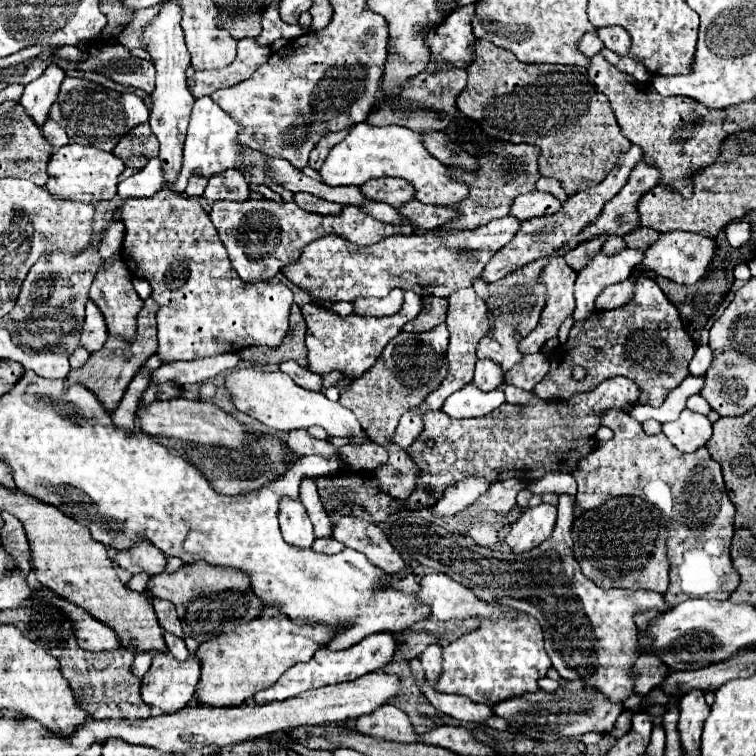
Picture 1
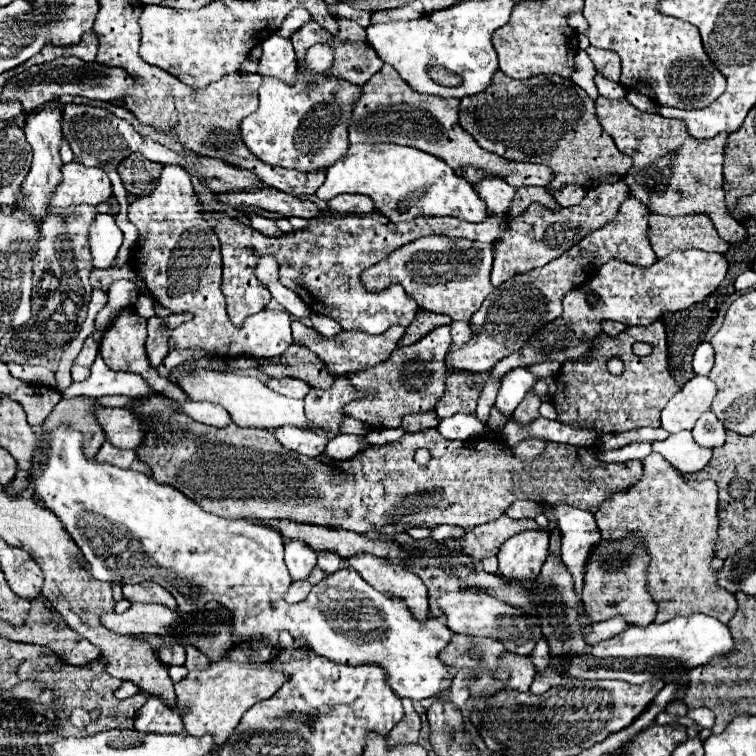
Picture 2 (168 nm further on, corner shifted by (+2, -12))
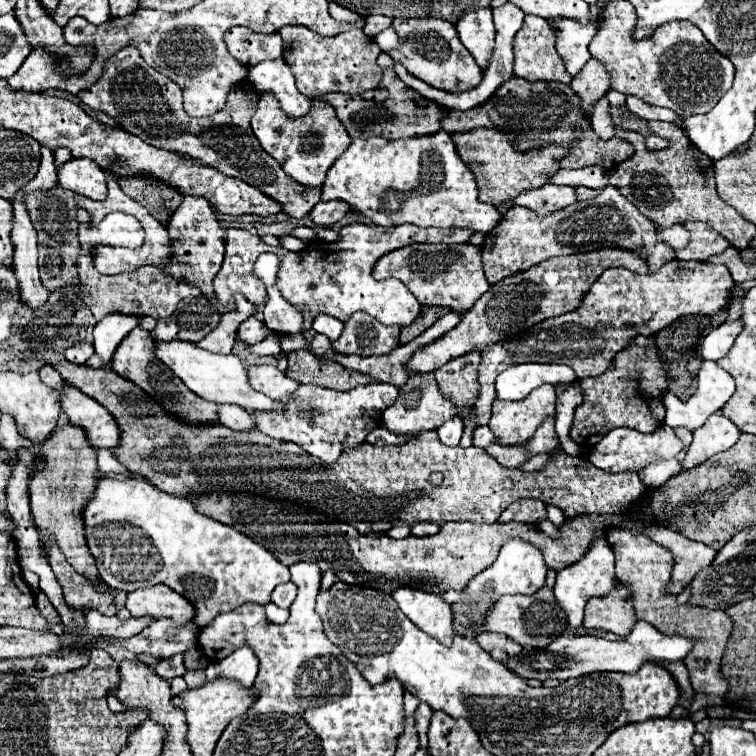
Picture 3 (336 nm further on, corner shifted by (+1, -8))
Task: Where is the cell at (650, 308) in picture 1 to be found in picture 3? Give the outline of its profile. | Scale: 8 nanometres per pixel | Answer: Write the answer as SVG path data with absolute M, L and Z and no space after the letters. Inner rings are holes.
M631 344L615 356L615 362L603 376L585 378L579 382L585 400L575 412L575 422L571 428L571 438L579 444L591 445L591 436L605 436L613 428L625 426L637 432L655 432L665 418L663 394L667 392L667 378L657 356L657 348L641 348Z

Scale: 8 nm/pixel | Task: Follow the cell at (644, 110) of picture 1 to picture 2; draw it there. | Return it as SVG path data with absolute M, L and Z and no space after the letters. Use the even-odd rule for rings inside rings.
M598 96L596 116L602 128L612 136L618 150L634 160L634 166L624 176L634 198L658 214L684 216L704 212L712 218L718 234L726 242L742 242L746 238L746 228L730 218L724 206L726 192L722 188L722 152L728 132L720 132L720 136L710 140L694 140L694 136L686 132L682 120L640 112L626 98L606 100L604 96Z

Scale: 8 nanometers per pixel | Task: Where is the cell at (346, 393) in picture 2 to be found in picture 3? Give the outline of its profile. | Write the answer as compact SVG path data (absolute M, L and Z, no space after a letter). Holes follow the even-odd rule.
M383 382L357 386L349 392L337 392L337 390L327 390L327 388L309 384L309 386L299 386L291 400L277 402L279 408L273 408L273 412L249 412L249 414L255 416L257 428L261 432L265 432L267 436L277 438L277 440L285 440L285 442L295 442L305 452L317 456L321 462L331 464L341 456L341 452L345 448L355 448L355 446L361 446L365 442L367 434L381 424L383 410L387 410L395 402L395 398L397 398L397 388L391 384L383 384Z

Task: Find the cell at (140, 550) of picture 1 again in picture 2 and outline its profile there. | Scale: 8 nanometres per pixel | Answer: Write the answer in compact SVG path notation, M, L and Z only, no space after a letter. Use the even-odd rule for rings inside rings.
M152 580L140 582L140 584L126 584L126 586L122 586L122 592L124 592L124 598L130 602L160 602L160 604L176 610L174 596Z

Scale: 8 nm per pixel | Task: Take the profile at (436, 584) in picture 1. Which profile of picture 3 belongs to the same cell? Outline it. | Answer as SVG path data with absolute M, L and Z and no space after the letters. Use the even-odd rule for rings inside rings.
M541 588L531 596L501 596L501 600L493 606L489 616L485 618L487 632L501 632L513 638L523 648L545 648L567 630L567 616L563 608L557 604L553 590Z

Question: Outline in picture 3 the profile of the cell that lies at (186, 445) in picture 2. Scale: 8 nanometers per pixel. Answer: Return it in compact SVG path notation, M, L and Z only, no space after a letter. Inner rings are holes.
M33 350L37 358L51 364L65 382L73 384L101 406L115 416L121 432L119 446L113 448L113 456L133 474L143 476L155 488L175 494L175 496L189 496L201 492L253 492L269 498L285 498L315 508L317 512L325 514L333 522L351 524L359 534L383 534L393 526L413 526L417 522L483 522L491 524L497 522L501 512L519 498L535 498L545 504L557 506L563 510L565 518L571 520L581 514L619 514L625 512L631 504L635 504L647 488L639 482L637 472L623 472L623 474L609 474L589 464L585 456L567 456L559 450L543 472L521 472L519 468L503 468L497 464L495 458L485 454L481 448L461 448L461 446L445 446L439 442L437 434L421 432L413 440L403 446L373 446L363 444L359 448L347 448L335 464L323 464L319 458L307 454L301 446L293 442L279 442L259 428L251 432L235 432L221 424L211 426L189 426L173 416L169 416L163 406L159 406L153 398L149 398L139 386L121 378L111 368L89 368L85 364L77 366L67 362L61 354L53 350ZM433 472L443 472L443 484L433 486L429 476Z

